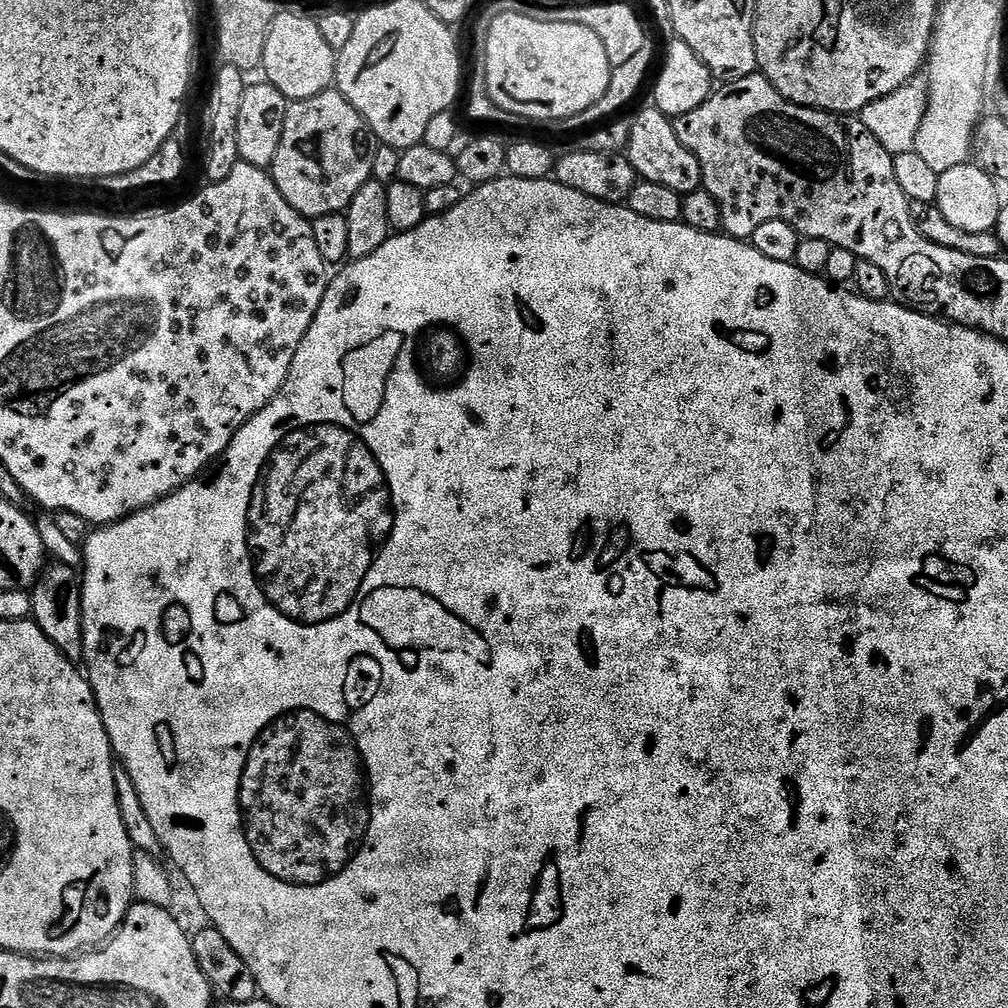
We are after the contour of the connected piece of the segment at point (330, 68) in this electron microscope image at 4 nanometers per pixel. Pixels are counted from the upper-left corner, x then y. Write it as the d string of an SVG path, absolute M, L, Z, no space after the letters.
M280 10L277 11L266 38L262 72L268 75L265 76L267 83L282 90L289 102L314 98L333 87L337 55L326 38L322 38L322 30L318 30L311 15L308 17L300 12Z

